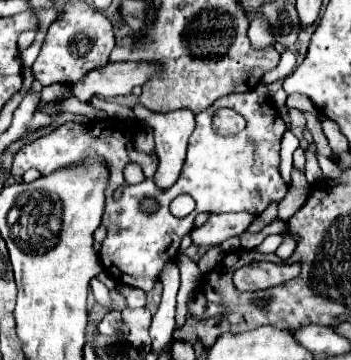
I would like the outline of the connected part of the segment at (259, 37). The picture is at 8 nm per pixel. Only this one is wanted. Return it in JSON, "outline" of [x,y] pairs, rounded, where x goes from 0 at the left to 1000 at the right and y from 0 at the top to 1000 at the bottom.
{"outline":[[[726,53],[709,69],[709,108],[721,119],[721,131],[755,131],[755,125],[778,125],[783,108],[766,86],[766,64],[755,53]]]}

